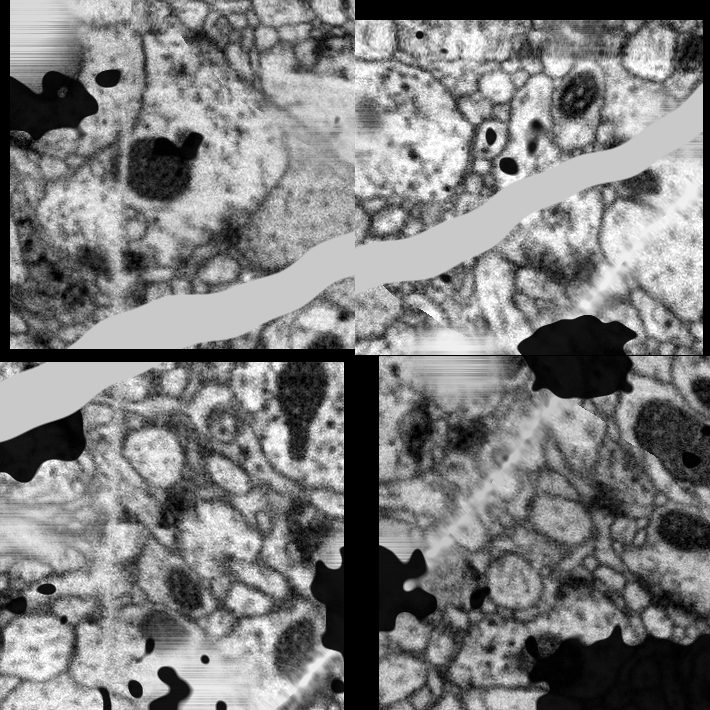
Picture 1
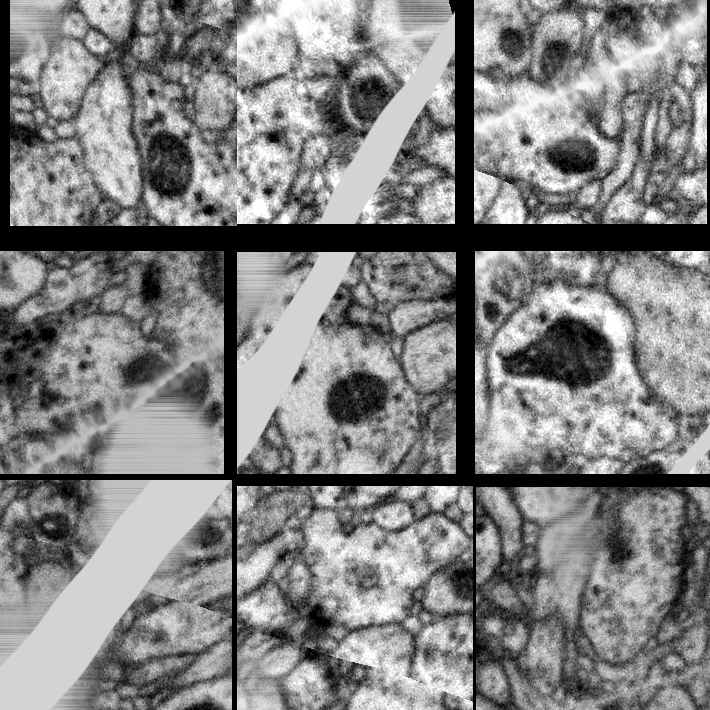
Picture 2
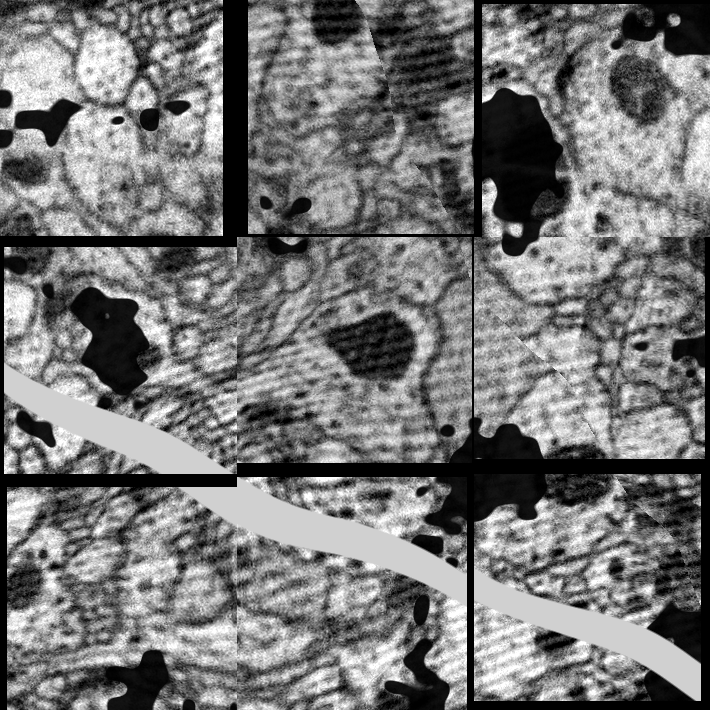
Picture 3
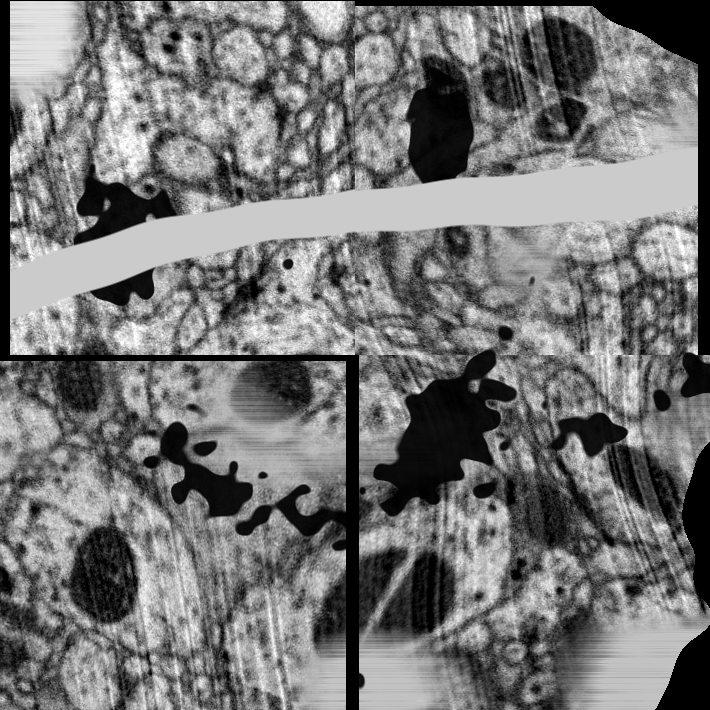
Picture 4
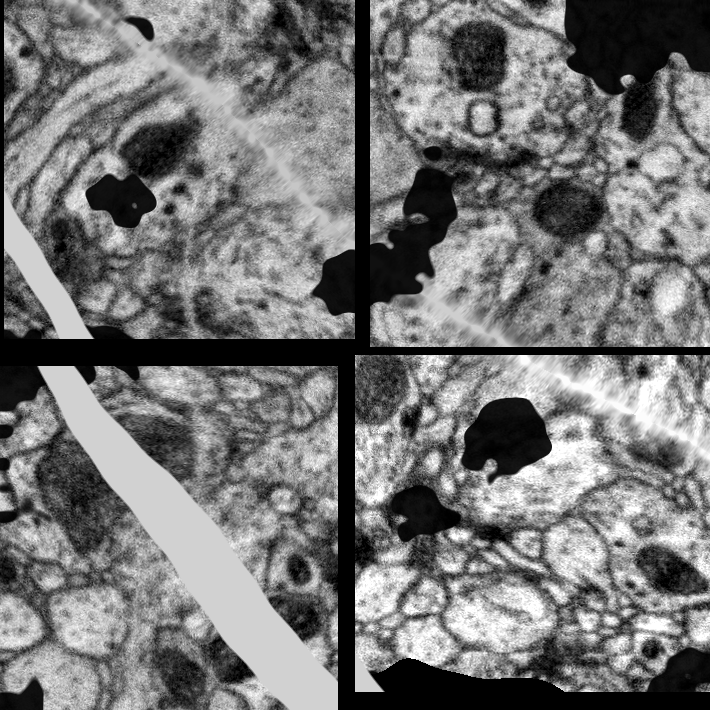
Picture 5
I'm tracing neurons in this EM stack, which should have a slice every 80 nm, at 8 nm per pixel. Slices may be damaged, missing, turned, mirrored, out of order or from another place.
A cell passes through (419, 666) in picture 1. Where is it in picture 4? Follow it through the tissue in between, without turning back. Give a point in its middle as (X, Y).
(372, 57)

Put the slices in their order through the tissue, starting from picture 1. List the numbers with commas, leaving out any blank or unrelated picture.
1, 2, 3, 4, 5

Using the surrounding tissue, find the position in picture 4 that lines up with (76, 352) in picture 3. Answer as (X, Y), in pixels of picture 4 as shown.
(402, 78)

